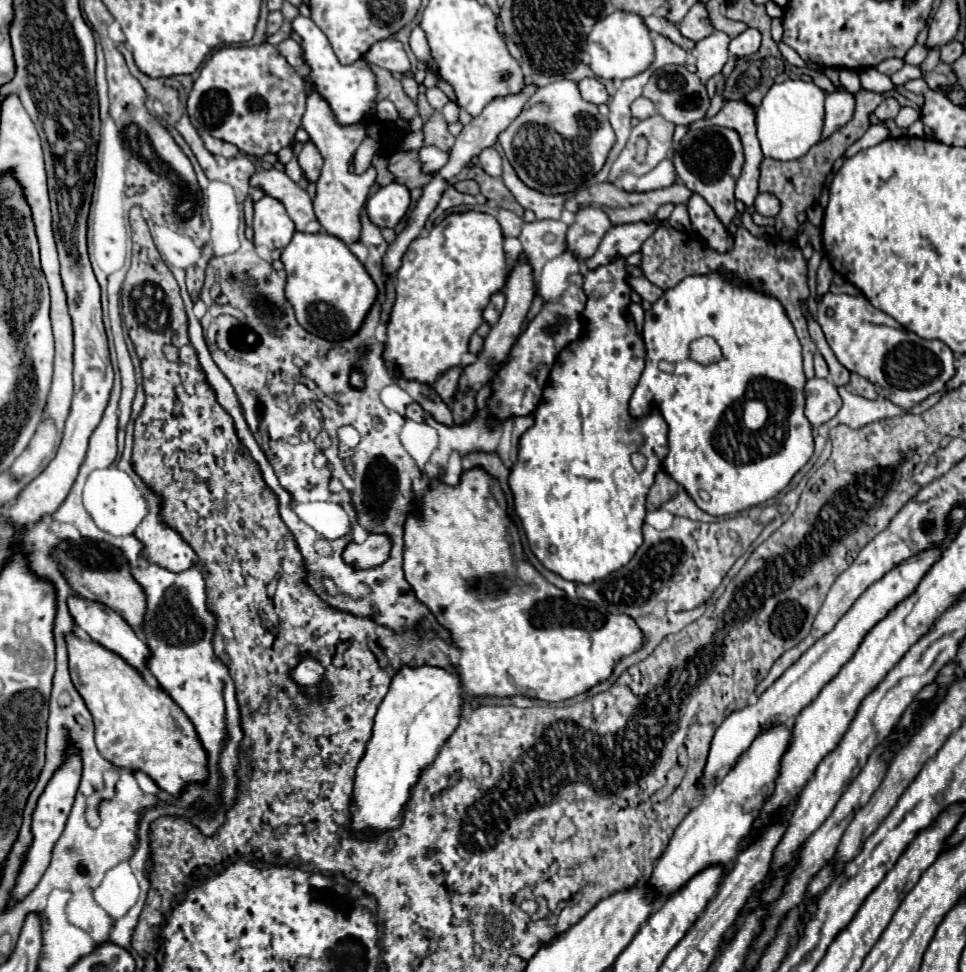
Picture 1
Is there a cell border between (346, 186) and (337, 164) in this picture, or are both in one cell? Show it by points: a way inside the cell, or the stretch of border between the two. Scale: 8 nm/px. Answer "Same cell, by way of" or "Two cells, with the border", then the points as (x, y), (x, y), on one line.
Same cell, by way of (340, 176)

